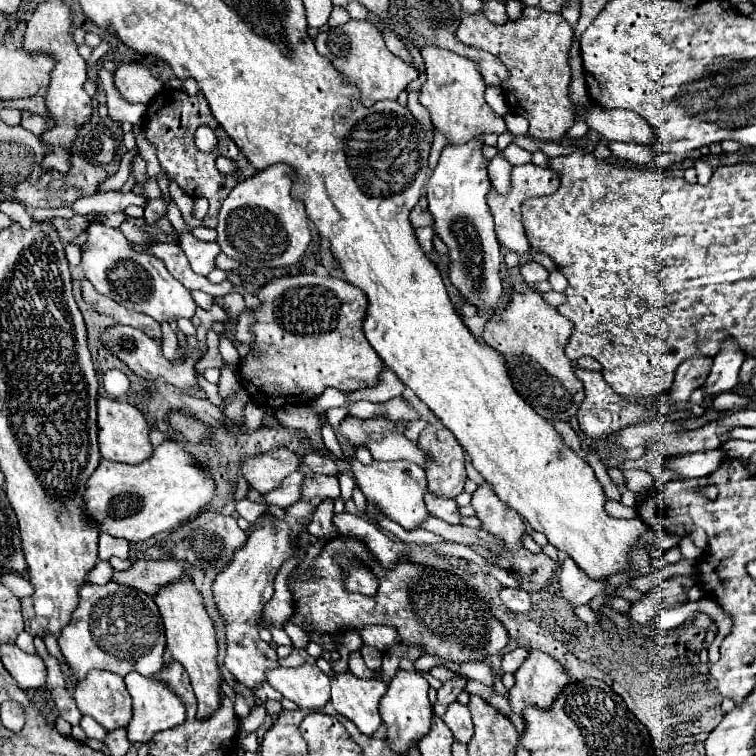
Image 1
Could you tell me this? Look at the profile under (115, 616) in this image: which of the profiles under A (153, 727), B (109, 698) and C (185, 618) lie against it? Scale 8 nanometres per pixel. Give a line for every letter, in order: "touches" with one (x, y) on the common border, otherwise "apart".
A: touches (139, 674)
B: touches (102, 670)
C: touches (161, 620)

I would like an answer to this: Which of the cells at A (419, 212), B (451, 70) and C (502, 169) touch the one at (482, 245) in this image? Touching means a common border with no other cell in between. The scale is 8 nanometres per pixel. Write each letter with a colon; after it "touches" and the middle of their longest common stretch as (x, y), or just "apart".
A: touches (429, 210)
B: touches (465, 141)
C: touches (488, 174)

